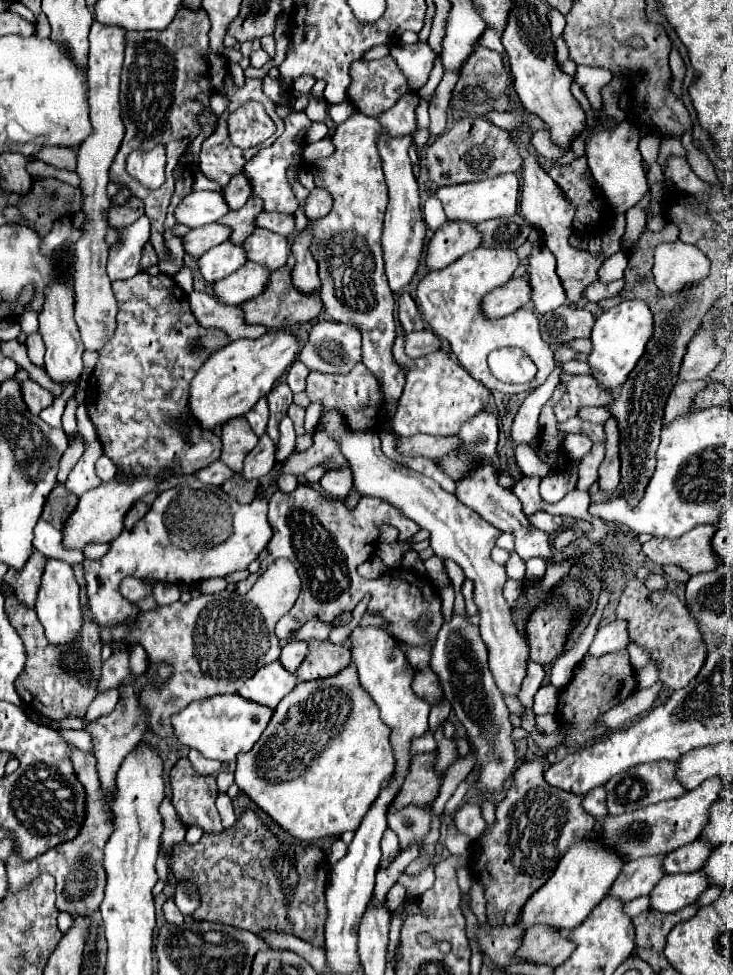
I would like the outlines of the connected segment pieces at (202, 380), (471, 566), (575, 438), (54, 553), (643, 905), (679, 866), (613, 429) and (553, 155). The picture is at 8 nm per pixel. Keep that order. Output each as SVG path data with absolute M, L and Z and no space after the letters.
M289 329L267 331L259 339L231 341L227 347L215 351L195 373L189 395L191 413L209 431L213 431L215 425L245 415L257 403L257 399L265 397L277 385L279 377L295 361L297 347L299 337L293 335Z
M325 409L319 417L319 425L321 429L325 427L323 431L329 433L329 437L339 445L343 457L347 459L353 471L353 491L363 497L379 497L387 501L419 527L431 531L431 549L435 551L435 555L453 559L465 571L465 577L473 579L475 603L481 609L481 637L489 649L489 667L493 669L493 677L501 693L517 697L527 673L529 645L525 637L517 631L511 619L511 609L503 599L503 585L507 581L505 567L491 561L491 549L501 531L479 517L465 503L461 503L453 493L437 485L433 479L409 469L407 465L391 461L381 451L381 441L377 433L353 431L349 425L345 425L345 417L341 417L337 409Z
M567 435L565 437L565 451L571 459L583 459L593 447L593 441L587 435Z
M39 519L35 525L35 539L33 547L39 549L45 557L57 557L65 563L83 563L83 553L77 549L67 549L61 541L61 533L53 529L45 519Z
M647 895L645 897L637 897L637 899L633 899L633 901L629 901L625 905L625 913L629 913L629 917L635 917L635 915L647 911L647 909L649 909L649 897Z
M699 837L697 841L681 847L681 849L675 849L673 853L669 853L665 857L665 863L663 863L663 869L665 873L691 873L691 871L699 871L703 869L703 865L707 863L707 857L709 853L713 851L713 845Z
M613 417L605 423L605 435L607 435L607 453L603 463L599 465L599 485L605 493L617 493L619 487L619 457L617 457L617 423Z
M547 129L537 131L537 133L531 137L531 145L535 147L535 151L537 151L539 155L543 155L543 157L549 159L549 161L557 161L557 159L561 159L561 157L567 153L567 149L561 149L559 145L555 145L555 143L551 141Z

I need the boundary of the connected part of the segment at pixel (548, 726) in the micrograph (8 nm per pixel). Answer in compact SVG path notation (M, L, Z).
M552 714L536 716L535 721L537 728L542 733L552 733L558 726L556 716Z

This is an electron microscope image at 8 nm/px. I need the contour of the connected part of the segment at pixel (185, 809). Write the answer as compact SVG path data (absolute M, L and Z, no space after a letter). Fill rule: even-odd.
M179 759L173 769L171 769L171 775L169 775L169 783L171 783L171 791L173 791L173 807L179 815L179 819L183 821L185 827L201 827L205 833L221 833L223 831L223 825L221 825L221 819L219 819L219 813L215 809L215 799L217 799L217 783L215 783L215 777L203 777L199 775L191 763L187 759Z

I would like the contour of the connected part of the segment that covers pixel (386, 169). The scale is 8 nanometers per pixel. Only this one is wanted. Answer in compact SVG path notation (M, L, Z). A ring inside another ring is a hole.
M411 135L401 137L379 137L379 155L383 159L383 173L389 187L389 205L383 223L383 255L385 255L385 275L389 279L389 287L393 293L399 293L411 281L413 273L419 267L423 241L425 241L425 221L421 213L421 197L419 187L411 171L411 159L407 155L411 145Z

